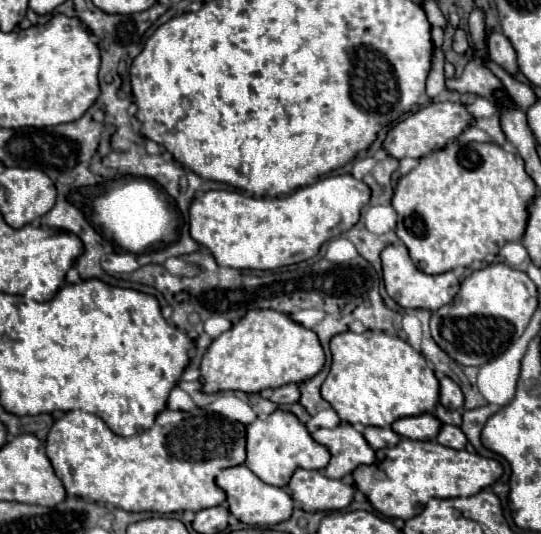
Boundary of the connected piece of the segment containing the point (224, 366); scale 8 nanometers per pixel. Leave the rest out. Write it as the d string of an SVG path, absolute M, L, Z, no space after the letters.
M265 310L247 312L231 330L217 336L201 360L201 390L207 394L241 390L247 394L285 384L301 384L319 374L325 354L313 330L293 322L287 314Z

